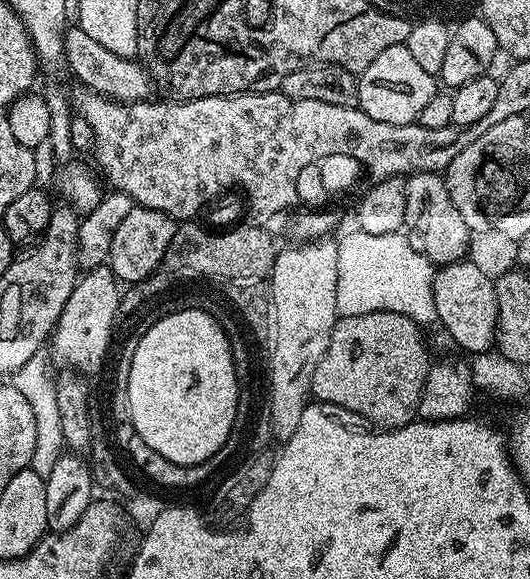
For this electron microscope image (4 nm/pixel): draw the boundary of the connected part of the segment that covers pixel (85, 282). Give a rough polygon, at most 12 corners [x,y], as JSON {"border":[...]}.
{"border":[[109,266],[79,278],[48,343],[86,377],[114,335],[119,284]]}

